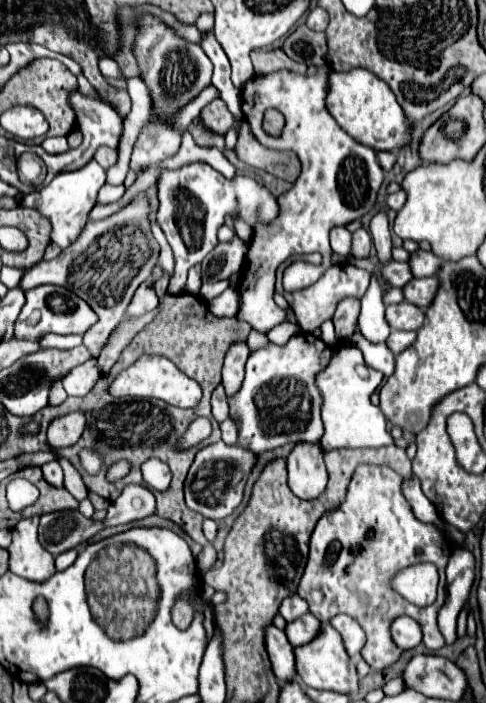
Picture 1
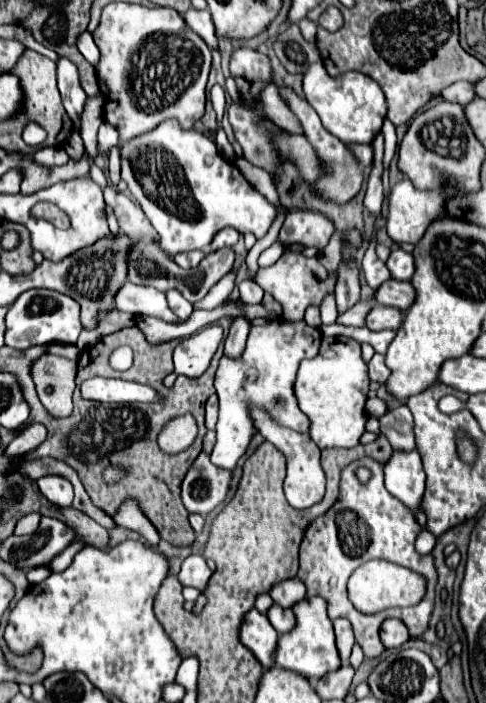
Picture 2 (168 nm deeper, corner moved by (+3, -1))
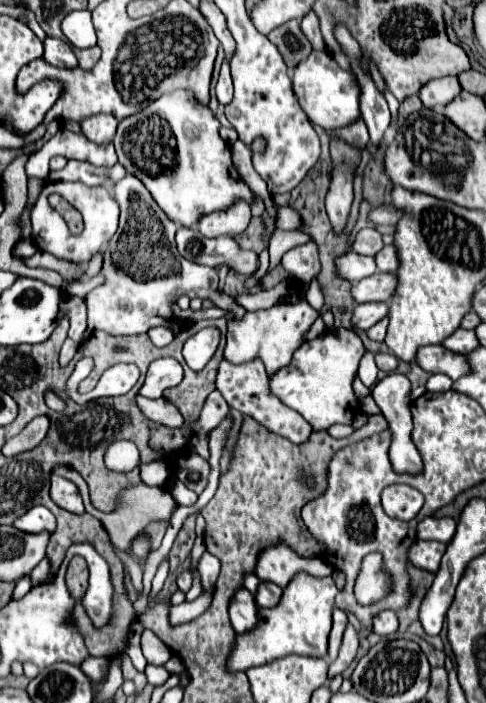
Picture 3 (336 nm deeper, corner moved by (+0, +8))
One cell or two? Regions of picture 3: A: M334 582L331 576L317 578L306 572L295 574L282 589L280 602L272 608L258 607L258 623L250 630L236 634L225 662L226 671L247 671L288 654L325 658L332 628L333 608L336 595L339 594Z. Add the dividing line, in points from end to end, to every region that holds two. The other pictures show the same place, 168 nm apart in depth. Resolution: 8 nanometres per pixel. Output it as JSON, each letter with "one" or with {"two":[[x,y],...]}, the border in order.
{"A":"one"}

